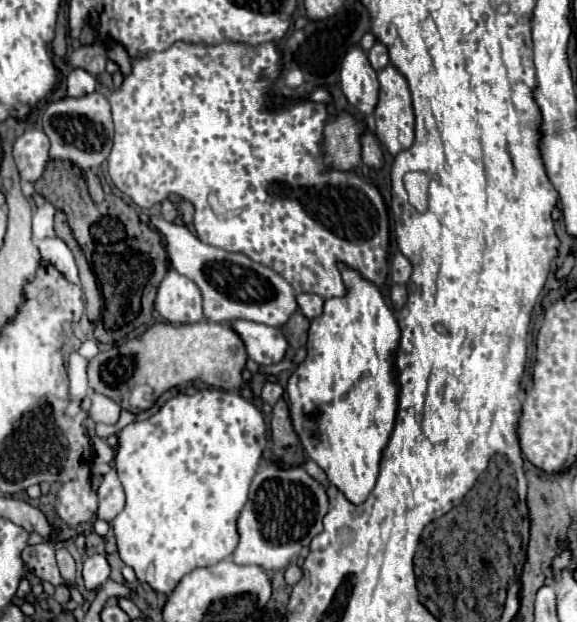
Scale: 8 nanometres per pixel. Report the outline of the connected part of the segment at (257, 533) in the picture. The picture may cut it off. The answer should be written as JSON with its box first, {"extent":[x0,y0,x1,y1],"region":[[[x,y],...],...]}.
{"extent":[232,464,328,572],"region":[[[262,464],[252,480],[250,486],[250,498],[244,504],[240,516],[238,516],[238,546],[232,552],[232,560],[236,564],[254,564],[264,568],[266,572],[270,570],[282,570],[286,568],[296,556],[300,554],[302,548],[310,544],[310,540],[322,532],[322,518],[326,516],[328,510],[328,496],[326,490],[320,482],[316,482],[312,476],[306,474],[304,468],[294,468],[294,470],[282,470],[276,464]]]}

